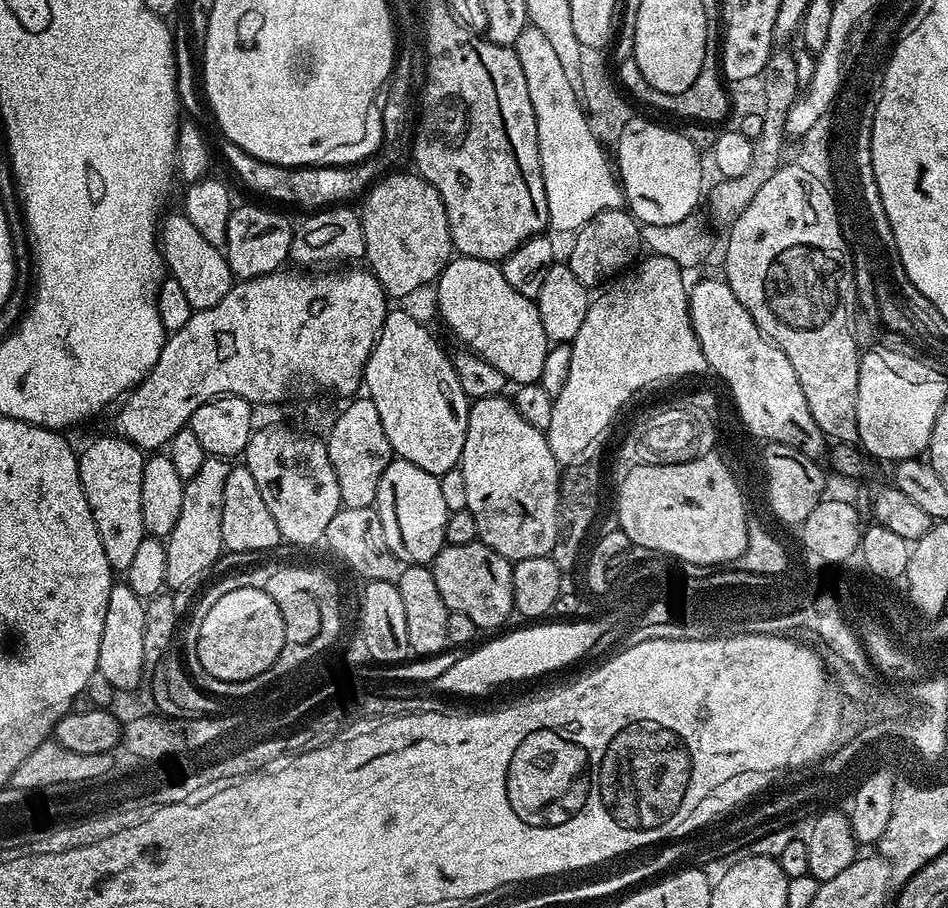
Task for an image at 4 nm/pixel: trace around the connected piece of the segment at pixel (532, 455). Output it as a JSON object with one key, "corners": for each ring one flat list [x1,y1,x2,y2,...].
{"corners":[[495,394,491,396,481,396,471,401,468,410,468,429,466,430,466,442,460,455,458,465,462,478,466,478,466,502,470,514,474,514,474,522,478,522,478,540,487,548,494,549,498,554,502,554,509,562,525,560,526,558,538,558,547,556,556,547,556,537,560,534,560,473,561,465,556,463,554,454,548,445,548,437,541,429,538,429,527,420,526,417,516,408,511,399,507,400,507,395]]}

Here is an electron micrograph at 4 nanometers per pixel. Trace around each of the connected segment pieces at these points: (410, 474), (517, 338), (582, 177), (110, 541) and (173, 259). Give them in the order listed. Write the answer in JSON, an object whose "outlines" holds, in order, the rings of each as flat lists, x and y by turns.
{"outlines":[[[399,458,389,462,378,482,374,507,382,518,386,542,399,560,428,566,440,549,445,547,444,531,449,511,442,498,442,486,437,477,414,466,414,462]],[[457,255,444,265,438,279,435,281,436,298,440,302,440,312,444,320,465,340,467,347,480,356,490,366,503,374,505,381,513,385,535,384,542,374,542,366,546,362,546,354,550,341,542,326,542,318,536,309,533,297,518,294,510,282,506,282,503,267,491,260,479,260,469,256]],[[529,26,522,30,522,34,518,34,514,47,518,54,518,62,522,62,522,72,526,74,526,88,530,90,530,100,536,115,538,154,548,199,548,222,553,229,556,227,560,232,572,234,586,222,590,222,590,218,611,208,621,207,625,203,624,193,614,175,609,157,608,160,604,157,605,145,593,132,585,106,575,96,573,87,566,80,565,71,562,70,557,53,550,46,549,39,545,37,542,30]],[[116,436,98,437,85,452,79,453,78,459,82,490,92,511,94,526,98,526,102,550,106,550,112,569,124,574,146,538,142,522,142,470,146,456,131,440]],[[180,218,165,236,163,233,162,240,167,271,171,279,182,286,186,293,186,302,190,302,194,310,209,308,222,302,222,298,226,298,234,283,227,255,221,249,210,246,210,242,206,242,206,238,202,238,202,234,194,230,194,226,187,218]]]}

